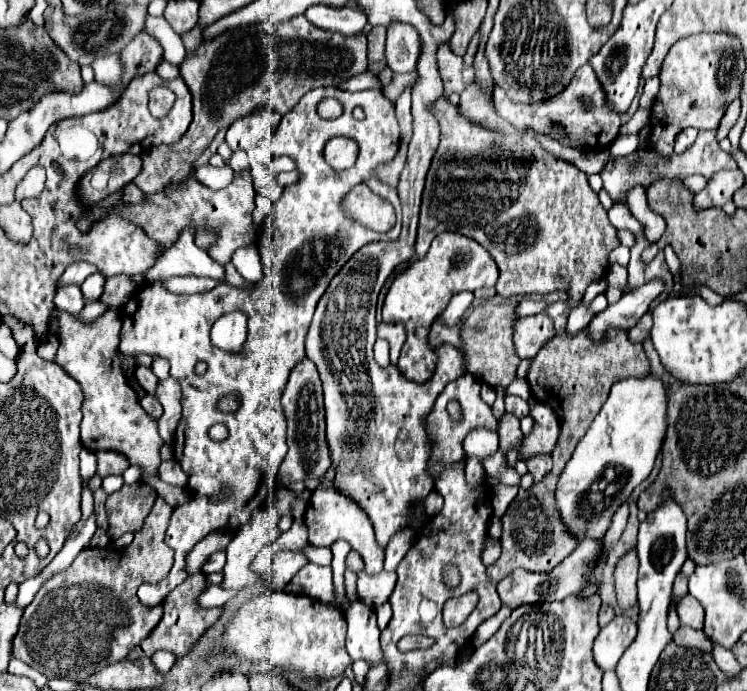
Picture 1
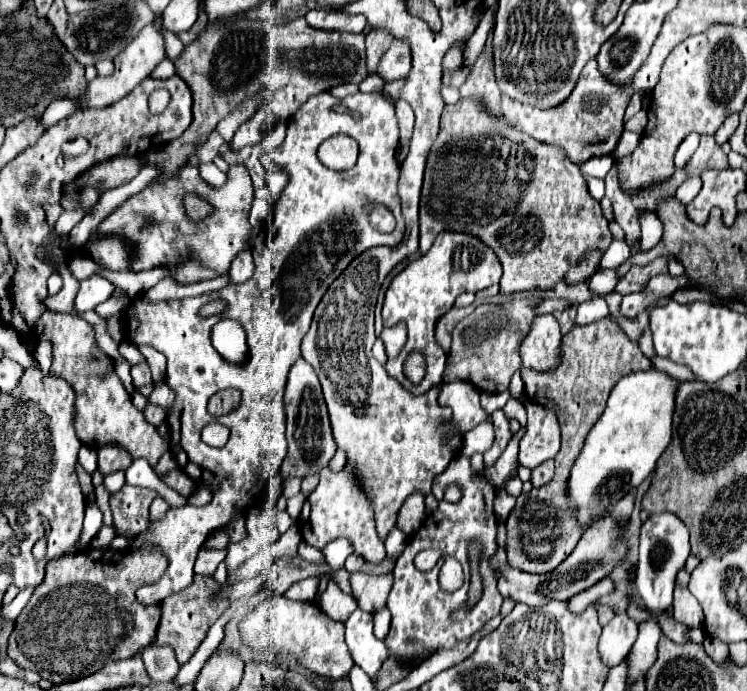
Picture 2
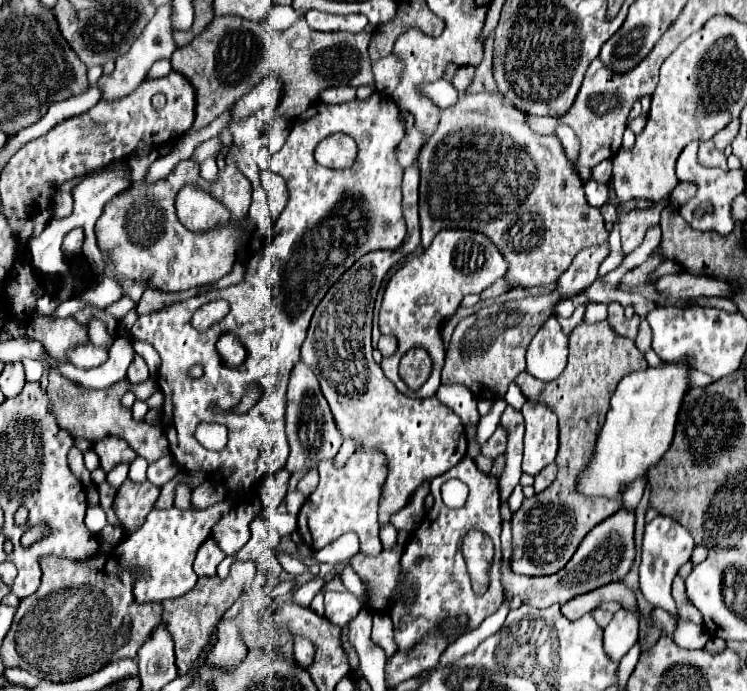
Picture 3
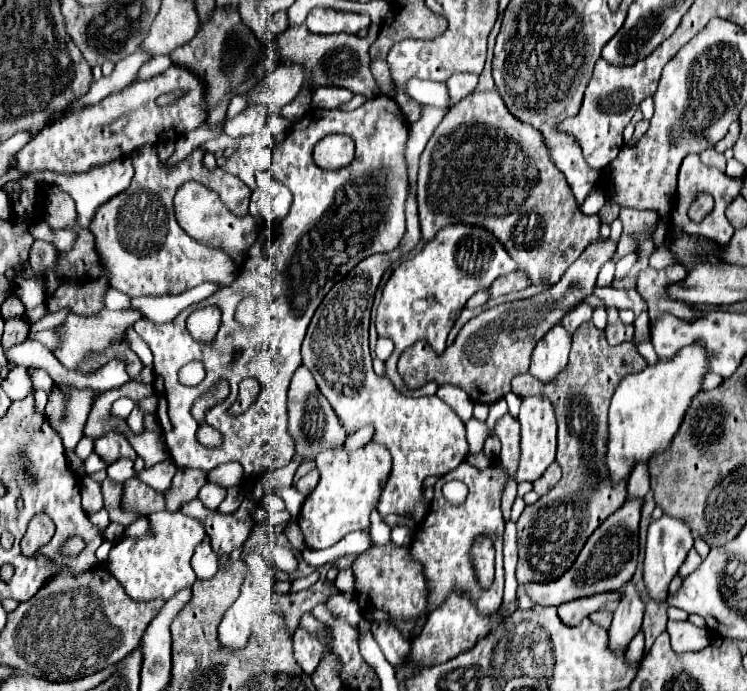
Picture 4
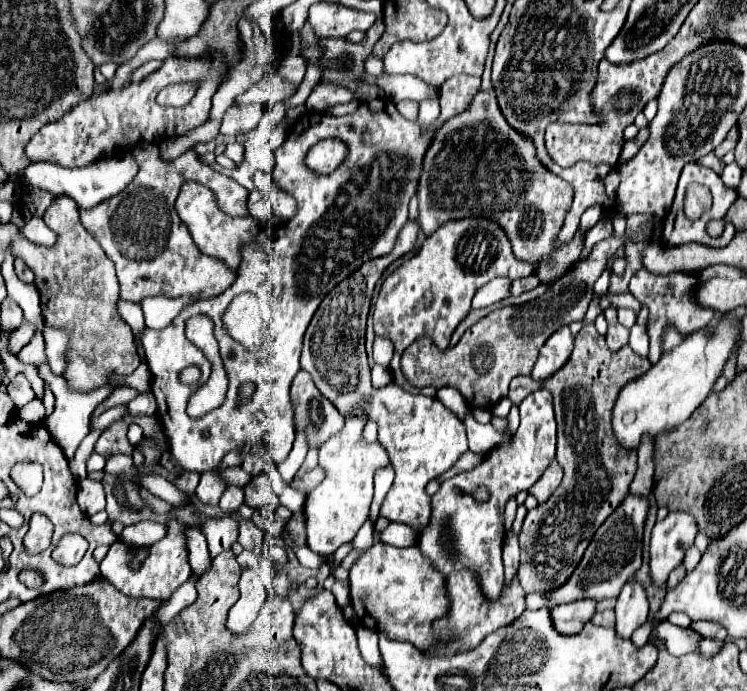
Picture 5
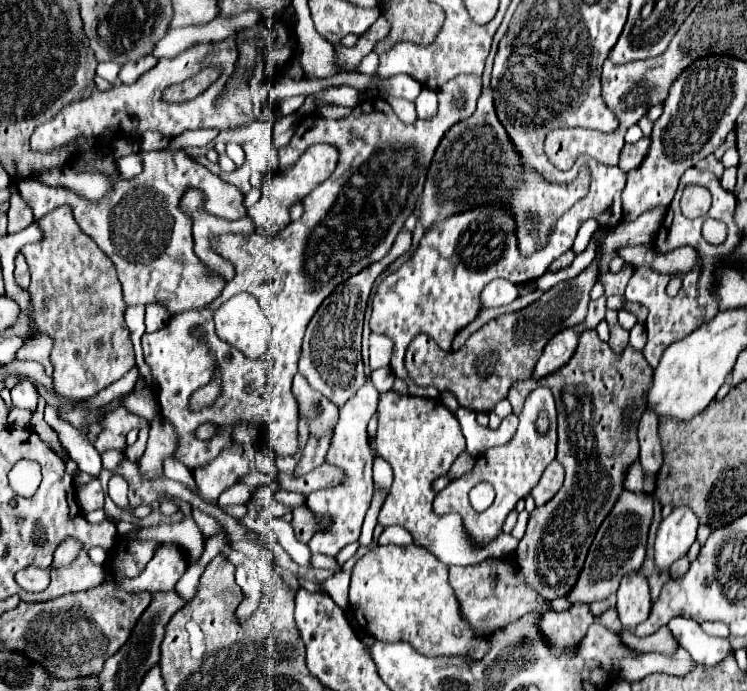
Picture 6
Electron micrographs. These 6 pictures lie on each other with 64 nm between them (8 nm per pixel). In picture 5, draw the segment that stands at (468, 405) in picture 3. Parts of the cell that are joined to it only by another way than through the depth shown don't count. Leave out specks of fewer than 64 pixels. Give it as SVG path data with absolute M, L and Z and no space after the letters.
M440 388L438 390L438 400L450 408L458 418L464 418L464 414L468 412L468 404L464 404L464 398L460 398L460 392L456 392L454 388Z

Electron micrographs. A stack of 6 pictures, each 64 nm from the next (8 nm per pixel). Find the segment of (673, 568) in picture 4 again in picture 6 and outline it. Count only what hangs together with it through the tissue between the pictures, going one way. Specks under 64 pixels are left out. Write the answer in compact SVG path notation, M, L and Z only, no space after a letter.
M690 506L674 508L668 518L662 520L654 544L656 566L660 570L668 570L674 560L684 556L692 542L696 540L698 518L692 514Z

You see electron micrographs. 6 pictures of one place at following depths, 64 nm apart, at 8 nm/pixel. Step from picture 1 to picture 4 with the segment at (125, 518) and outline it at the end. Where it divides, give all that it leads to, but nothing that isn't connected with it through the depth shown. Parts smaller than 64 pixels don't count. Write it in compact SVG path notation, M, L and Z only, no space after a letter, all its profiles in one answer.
M132 478L124 484L124 508L126 510L136 510L142 516L150 516L152 512L160 512L166 508L164 496L144 482Z

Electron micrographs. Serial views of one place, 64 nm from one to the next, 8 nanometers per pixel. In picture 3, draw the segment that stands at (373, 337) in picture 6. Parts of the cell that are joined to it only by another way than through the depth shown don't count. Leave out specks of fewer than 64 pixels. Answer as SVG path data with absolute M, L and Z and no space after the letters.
M380 336L378 350L380 350L382 356L392 356L396 352L396 338L392 338L392 336Z

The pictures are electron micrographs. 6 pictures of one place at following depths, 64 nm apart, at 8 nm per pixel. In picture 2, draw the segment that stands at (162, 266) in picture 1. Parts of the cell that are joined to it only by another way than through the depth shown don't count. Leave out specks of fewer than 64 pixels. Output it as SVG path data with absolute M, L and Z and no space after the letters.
M154 268L150 272L138 272L138 274L132 274L132 272L110 272L110 270L102 270L100 272L104 278L108 278L114 286L118 286L120 290L124 290L128 294L128 298L131 300L131 304L134 305L136 300L148 290L152 288L158 280L166 278L168 276L168 270L166 268Z

